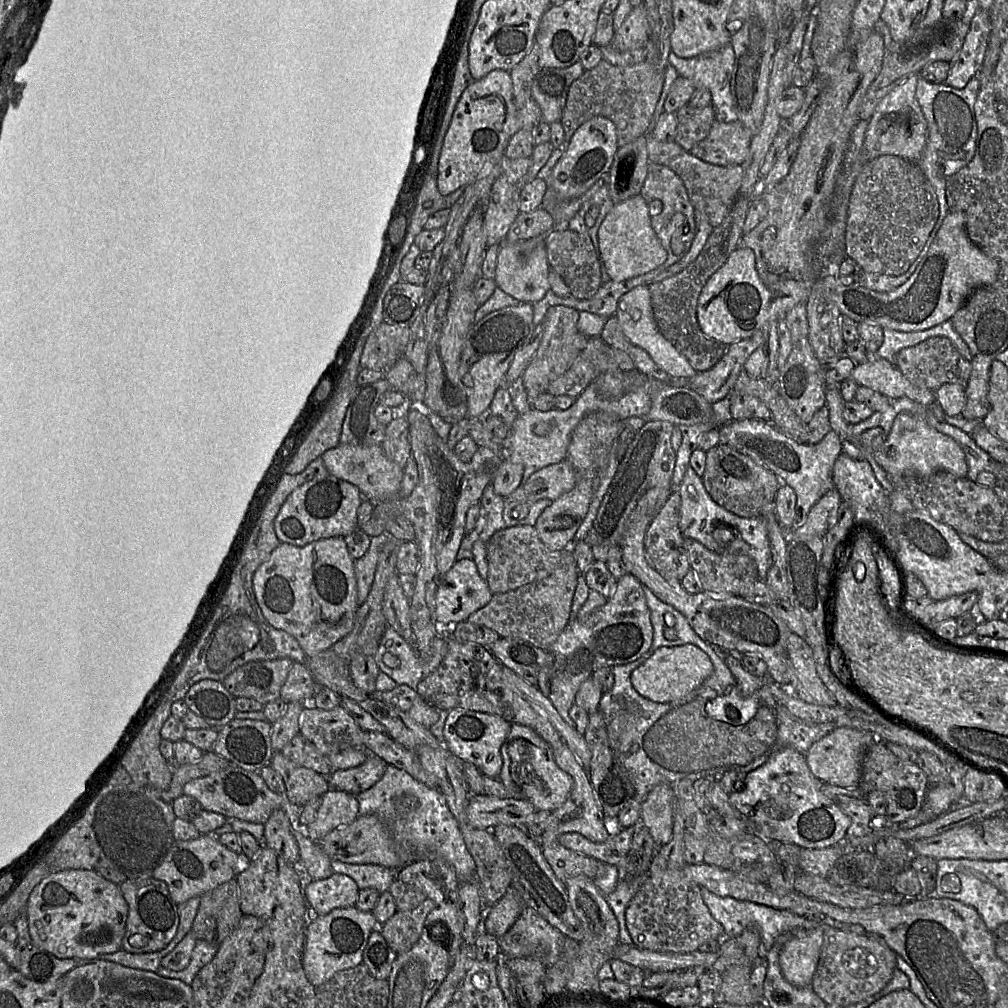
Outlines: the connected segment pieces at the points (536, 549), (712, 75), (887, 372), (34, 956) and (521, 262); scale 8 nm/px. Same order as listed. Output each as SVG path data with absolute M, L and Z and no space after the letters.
M518 525L499 530L487 543L488 577L486 581L488 586L493 594L505 593L525 584L543 579L549 576L557 568L565 550L566 549L562 551L550 550L540 540L534 526Z
M731 43L693 58L681 58L673 52L668 57L680 76L693 81L696 88L704 87L710 91L711 105L715 109L716 119L721 122L738 119L730 91L734 60Z
M877 356L857 364L849 378L891 400L907 397L926 406L936 401L934 391L911 382L895 364Z
M26 913L14 921L14 926L17 930L16 968L12 970L17 970L32 981L44 983L64 977L77 966L74 959L57 958L33 943Z
M539 236L527 240L502 243L494 281L498 287L518 301L536 303L550 289L549 272L545 236Z

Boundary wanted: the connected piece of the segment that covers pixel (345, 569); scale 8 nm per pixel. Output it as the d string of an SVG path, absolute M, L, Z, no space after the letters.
M334 536L305 546L281 543L253 576L253 590L265 619L299 642L308 658L331 647L354 627L357 600L355 560L344 537Z

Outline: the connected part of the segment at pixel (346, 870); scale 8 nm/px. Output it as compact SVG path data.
M332 861L335 873L345 874L351 877L360 890L372 888L380 894L390 891L389 888L396 878L398 869L389 869L377 864L351 864L341 861Z

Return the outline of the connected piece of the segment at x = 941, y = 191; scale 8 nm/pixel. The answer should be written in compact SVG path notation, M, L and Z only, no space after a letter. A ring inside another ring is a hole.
M920 74L917 75L915 97L926 119L928 136L923 153L916 163L934 188L939 206L939 215L935 226L933 227L933 232L919 257L911 264L905 273L899 276L888 276L864 272L861 269L861 285L867 289L877 292L888 292L901 286L911 276L919 261L928 251L937 231L949 211L946 201L946 180L967 166L975 154L977 123L974 105L979 88L980 80L977 75L971 78L967 85L961 89L950 87L945 83L931 83L923 79Z

